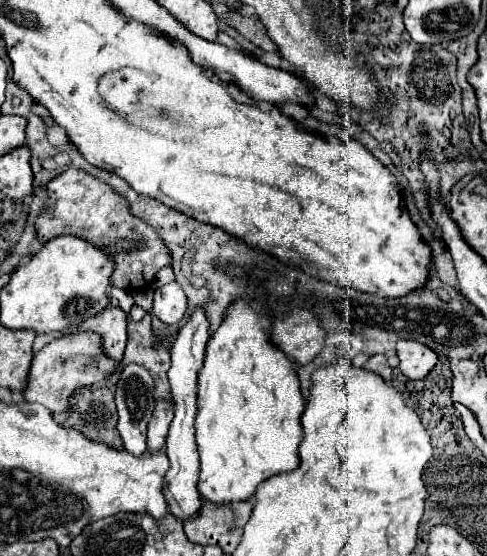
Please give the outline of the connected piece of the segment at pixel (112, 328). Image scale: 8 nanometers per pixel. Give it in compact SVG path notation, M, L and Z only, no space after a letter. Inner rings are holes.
M106 307L92 319L86 319L76 329L68 329L66 333L80 333L80 331L94 331L102 335L104 353L116 363L122 361L124 345L126 345L126 313L120 307Z

